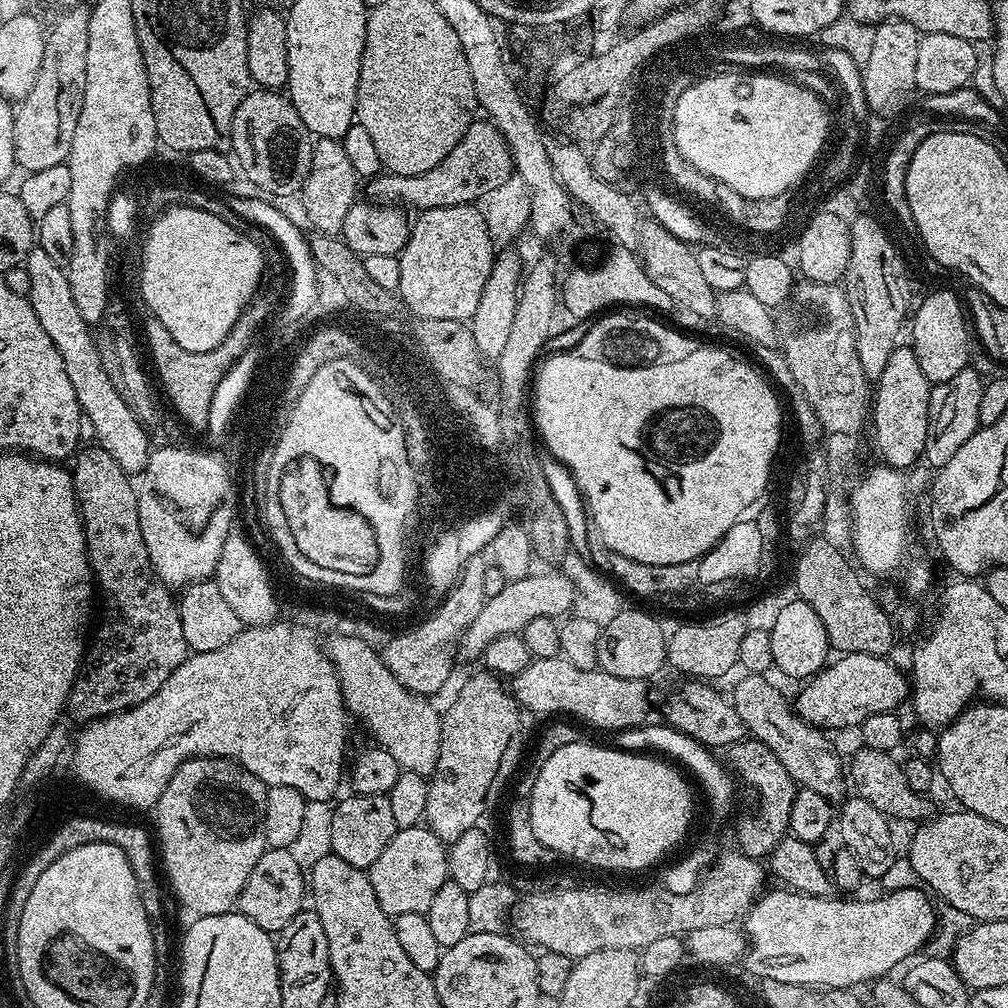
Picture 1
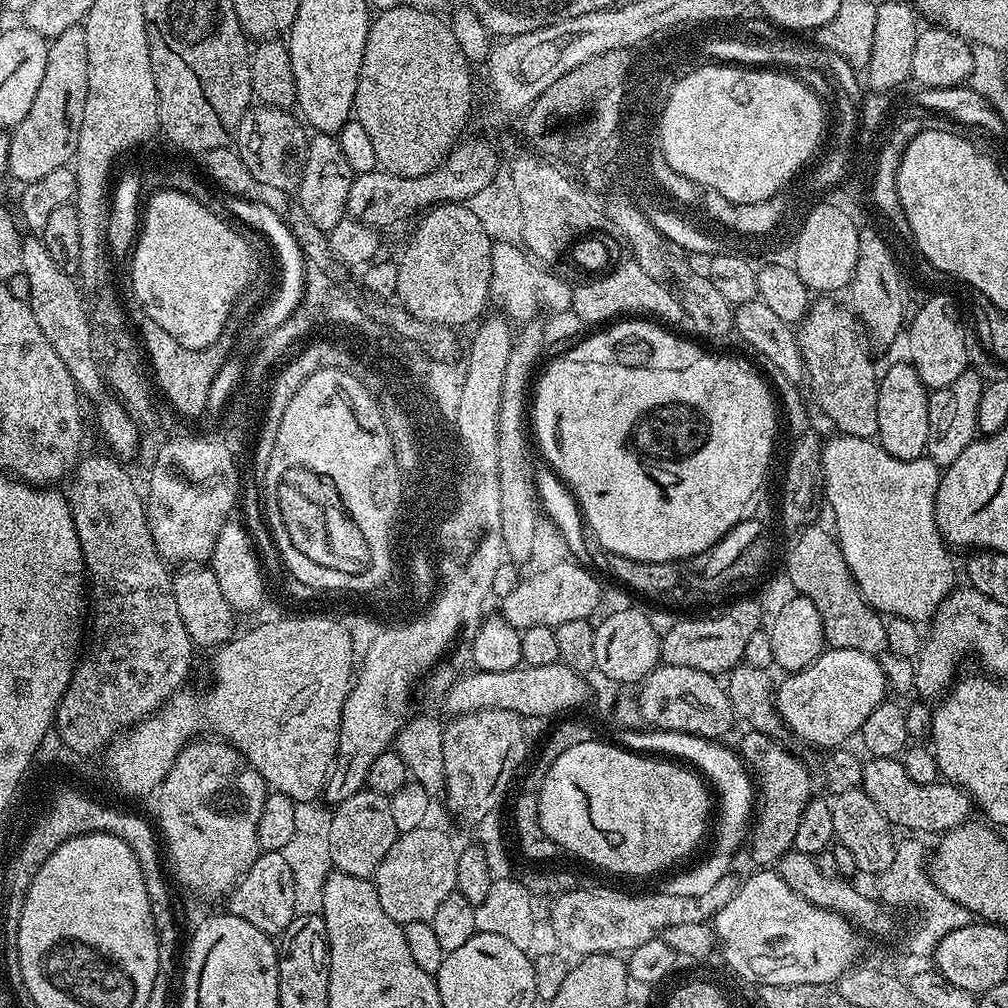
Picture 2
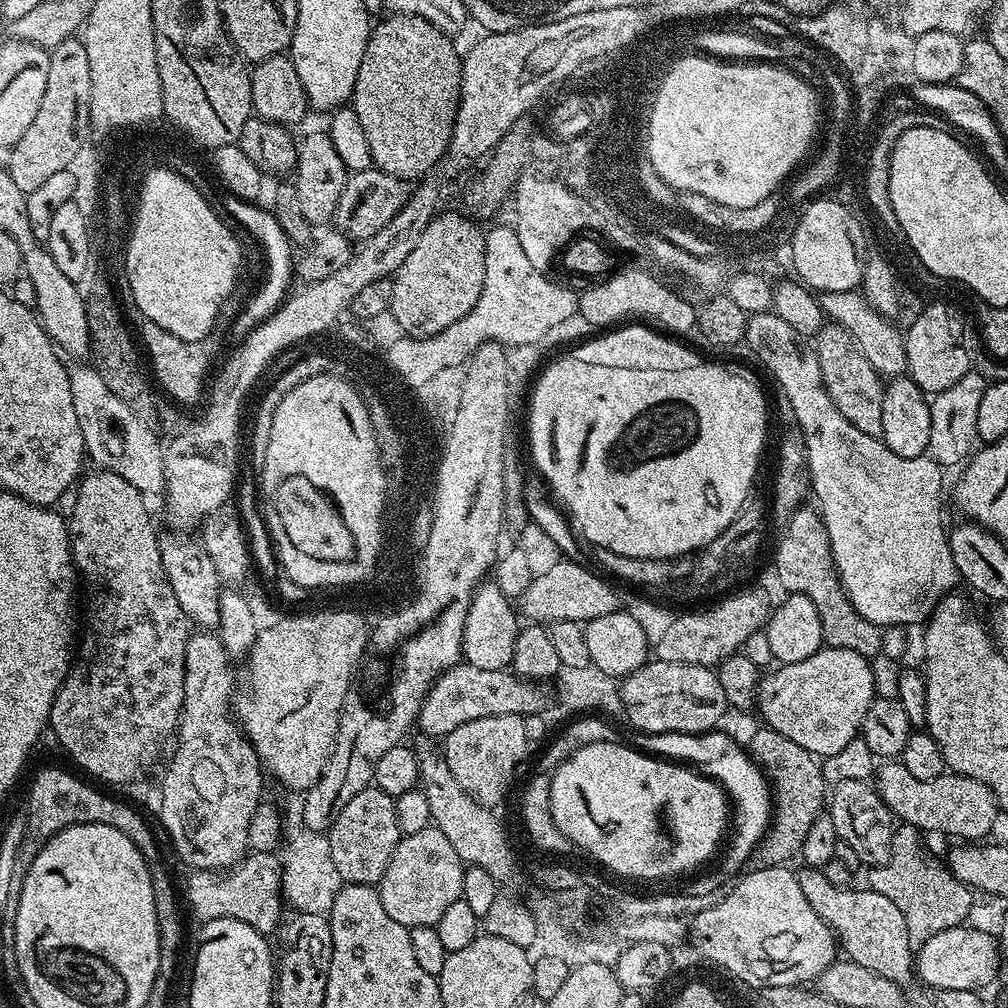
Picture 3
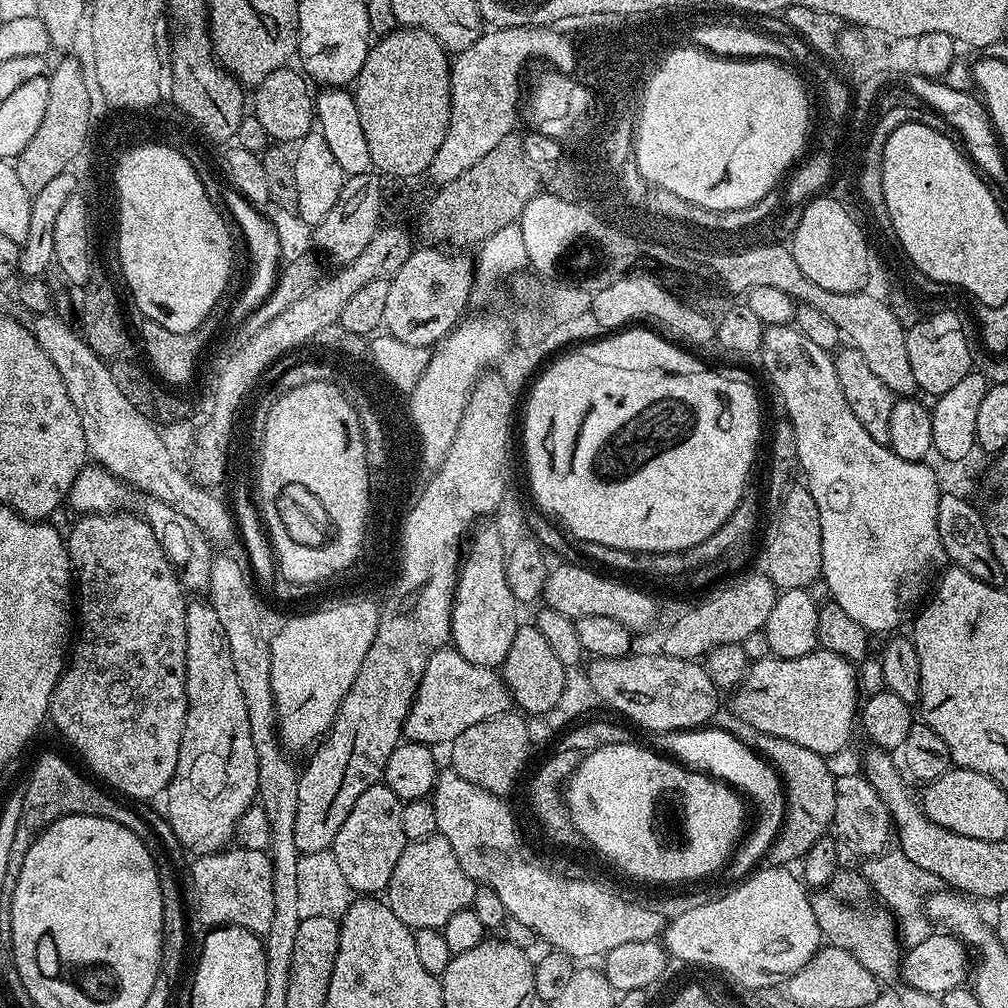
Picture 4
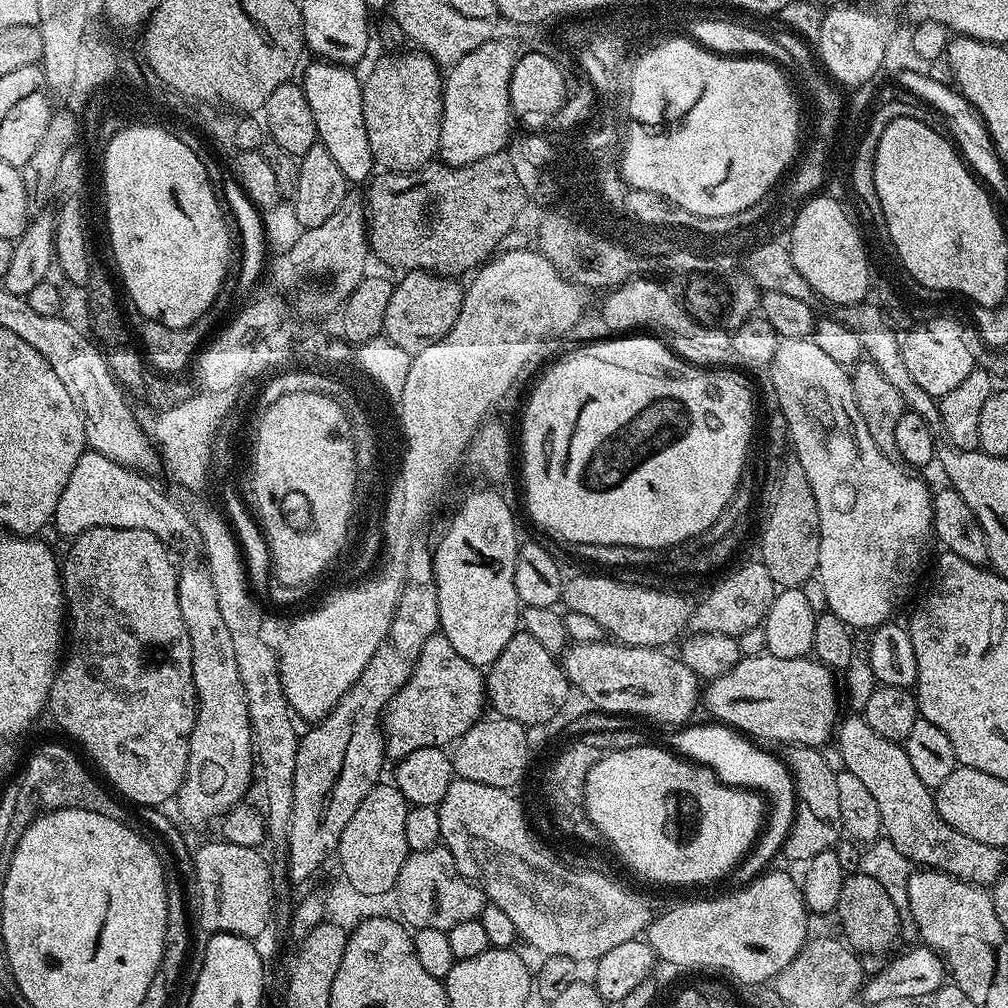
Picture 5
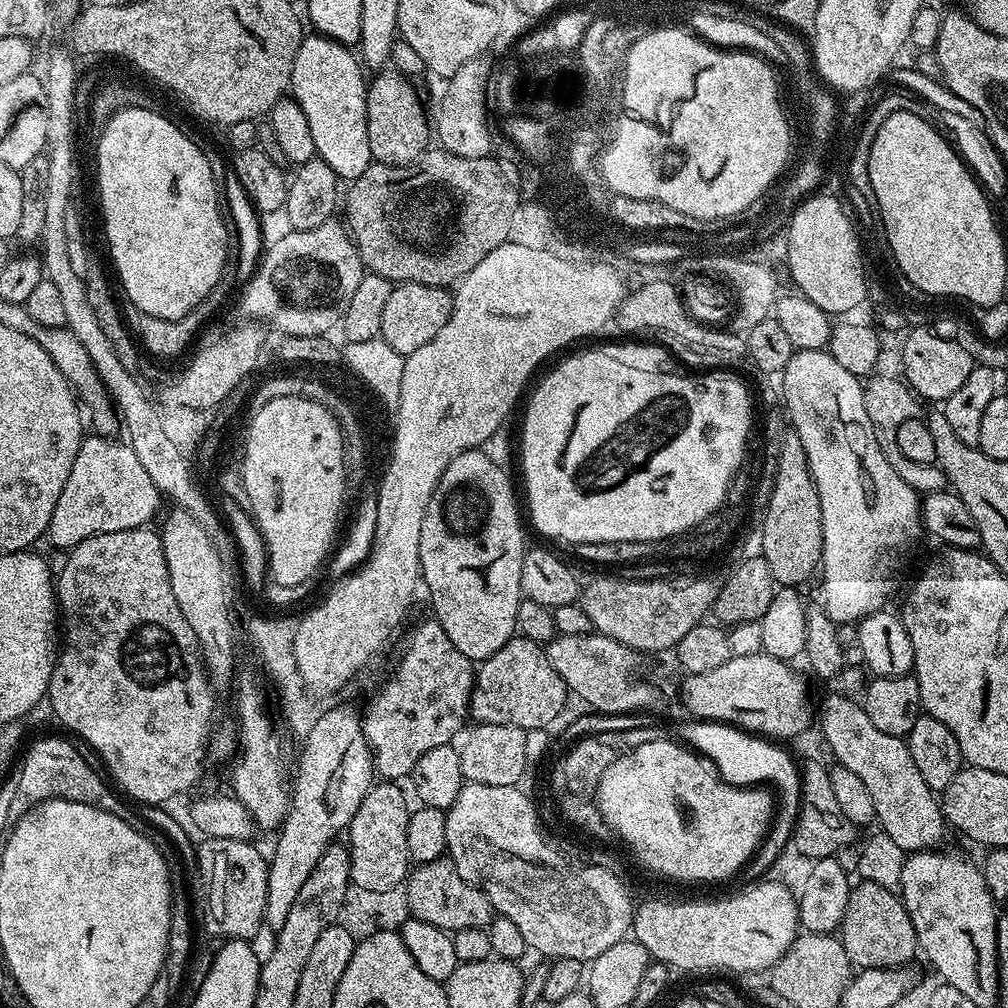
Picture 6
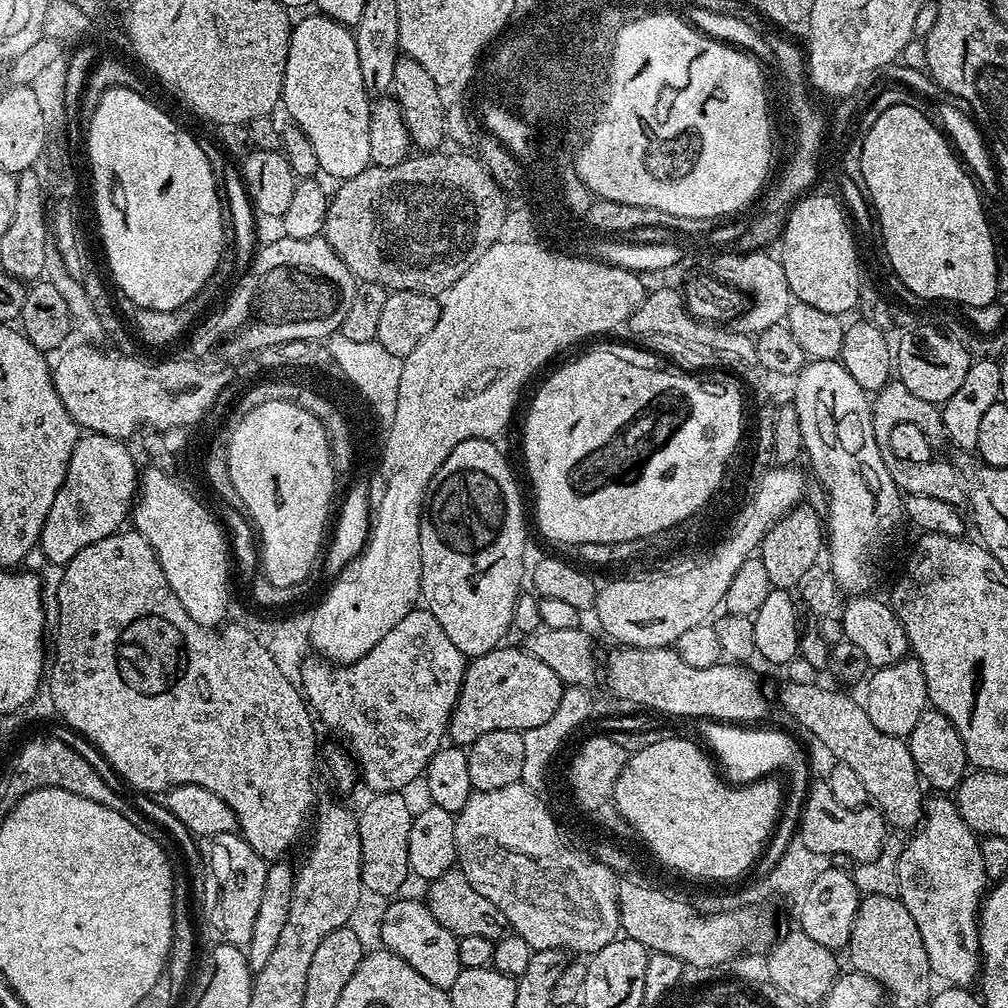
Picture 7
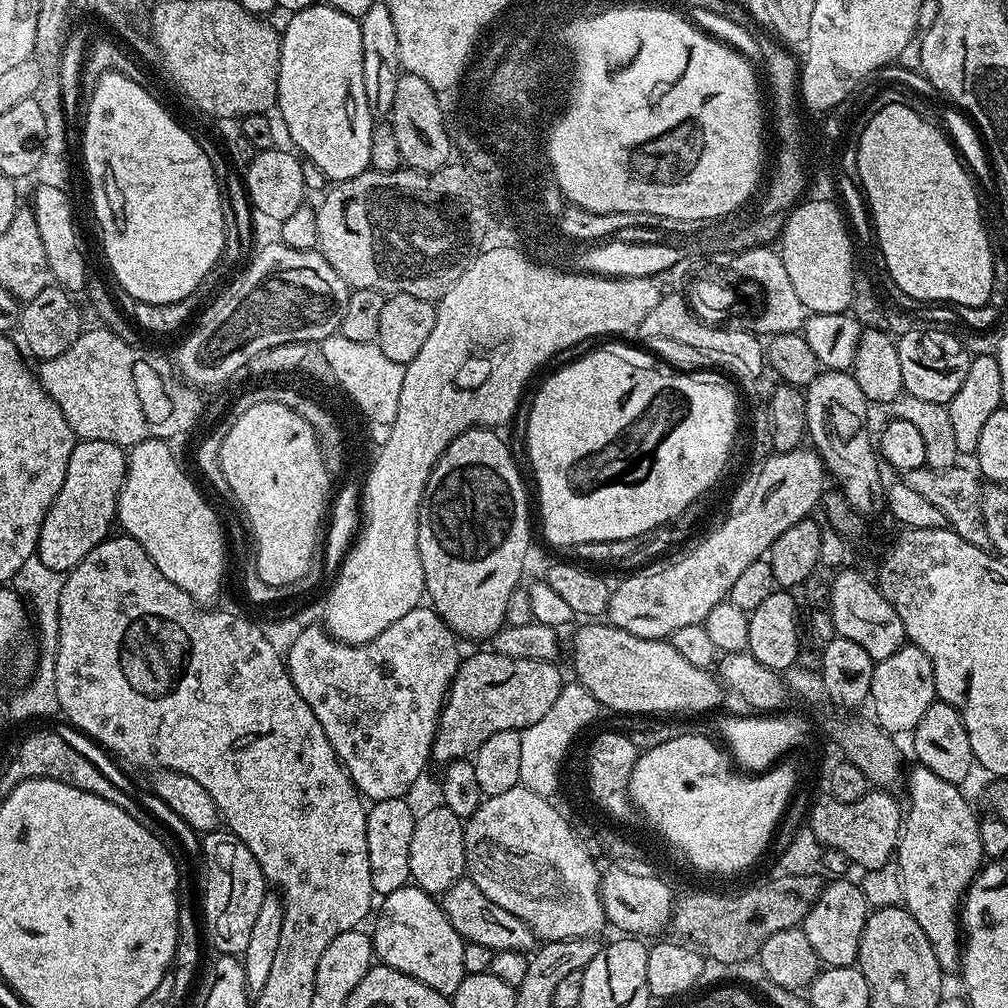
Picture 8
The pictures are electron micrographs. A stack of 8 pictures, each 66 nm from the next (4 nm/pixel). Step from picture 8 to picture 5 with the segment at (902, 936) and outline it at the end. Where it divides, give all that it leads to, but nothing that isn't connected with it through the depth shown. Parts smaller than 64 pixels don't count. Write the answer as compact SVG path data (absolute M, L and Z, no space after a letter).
M858 871L845 875L842 882L842 894L838 894L838 902L834 913L840 919L843 939L849 948L857 954L880 956L883 952L891 953L896 939L900 936L900 920L902 913L890 902L890 894L886 894L886 886L882 882L870 878L870 874Z

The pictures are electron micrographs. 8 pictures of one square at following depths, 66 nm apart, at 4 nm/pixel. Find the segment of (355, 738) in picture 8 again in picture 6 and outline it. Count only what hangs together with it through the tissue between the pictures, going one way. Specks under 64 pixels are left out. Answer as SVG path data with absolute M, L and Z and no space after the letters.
M427 618L408 636L408 641L404 644L404 653L400 656L400 661L396 664L396 669L392 672L392 680L388 680L376 693L372 696L372 701L365 708L362 708L362 723L364 733L366 734L366 742L372 751L372 766L377 777L383 778L388 782L400 782L411 777L414 766L418 762L418 758L422 758L422 754L426 754L430 750L434 750L443 744L452 744L455 736L461 735L460 727L467 721L470 716L470 705L472 703L472 685L474 683L474 664L466 658L466 654L462 654L458 650L458 646L454 646L454 642L450 642L450 638L446 638L446 634L442 630L442 626L435 618Z

